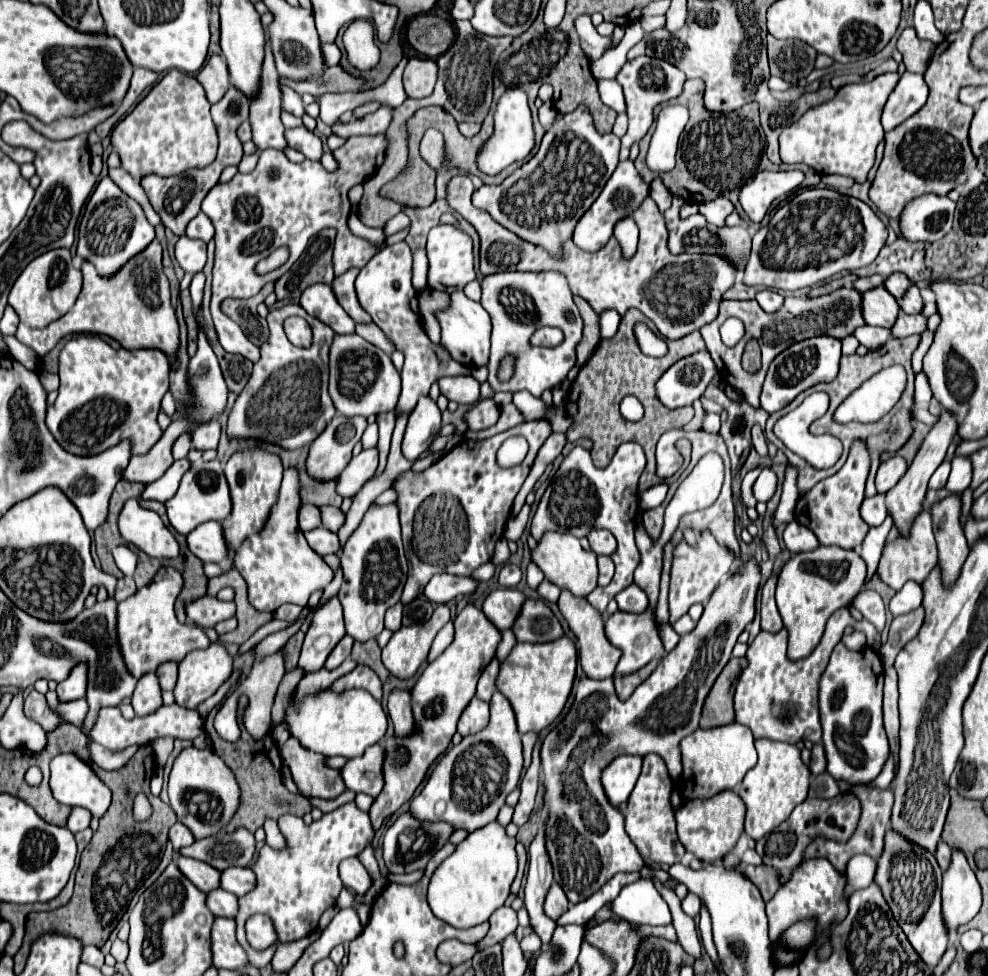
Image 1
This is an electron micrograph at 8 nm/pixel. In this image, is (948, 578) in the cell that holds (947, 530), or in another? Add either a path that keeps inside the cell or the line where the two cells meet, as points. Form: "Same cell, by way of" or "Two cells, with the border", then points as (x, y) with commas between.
Same cell, by way of (947, 554)

